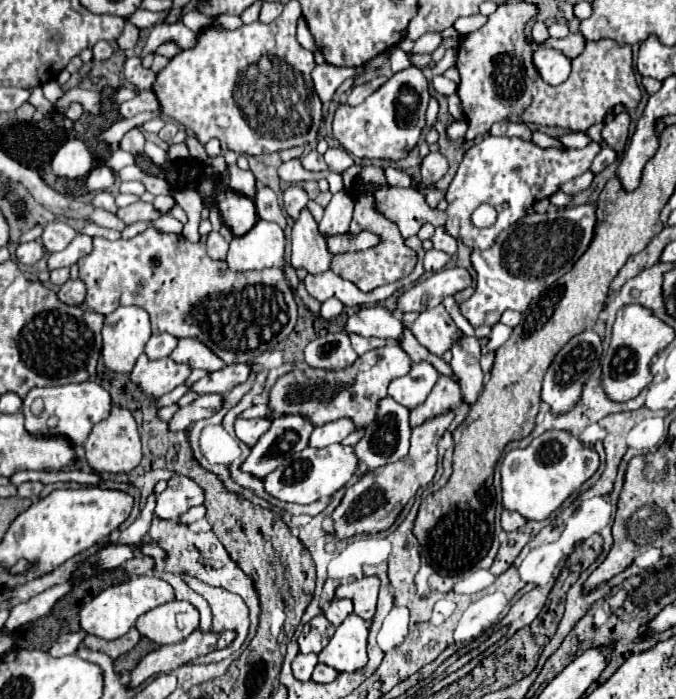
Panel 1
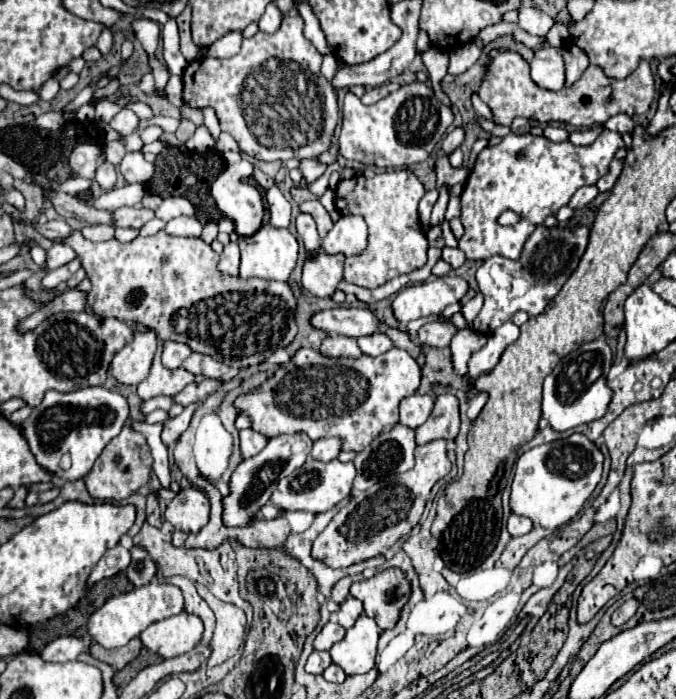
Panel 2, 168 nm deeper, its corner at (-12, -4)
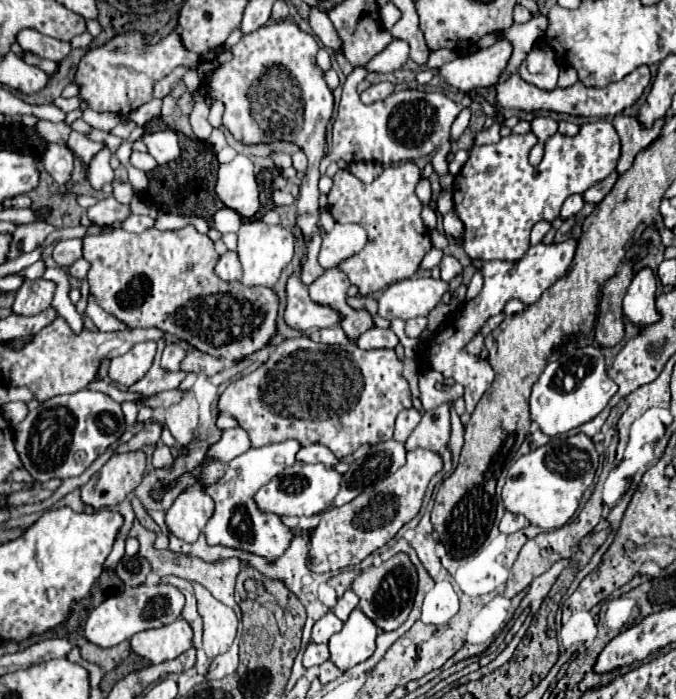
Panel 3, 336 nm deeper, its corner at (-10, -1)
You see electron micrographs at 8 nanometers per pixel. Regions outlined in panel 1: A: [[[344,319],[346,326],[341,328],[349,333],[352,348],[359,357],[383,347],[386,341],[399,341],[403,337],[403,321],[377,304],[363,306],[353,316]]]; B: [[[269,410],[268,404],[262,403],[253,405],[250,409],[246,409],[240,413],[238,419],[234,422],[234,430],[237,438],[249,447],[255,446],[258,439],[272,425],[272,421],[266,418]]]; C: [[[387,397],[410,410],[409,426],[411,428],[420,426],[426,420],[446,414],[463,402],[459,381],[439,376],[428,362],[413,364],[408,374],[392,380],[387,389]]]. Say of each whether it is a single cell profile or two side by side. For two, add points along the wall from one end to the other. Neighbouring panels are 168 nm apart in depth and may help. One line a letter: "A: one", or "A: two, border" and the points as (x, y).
A: two, border (349, 334), (352, 332), (364, 336), (384, 337), (387, 340)
B: two, border (265, 417), (251, 418), (238, 419)
C: two, border (439, 376), (424, 401), (410, 411)

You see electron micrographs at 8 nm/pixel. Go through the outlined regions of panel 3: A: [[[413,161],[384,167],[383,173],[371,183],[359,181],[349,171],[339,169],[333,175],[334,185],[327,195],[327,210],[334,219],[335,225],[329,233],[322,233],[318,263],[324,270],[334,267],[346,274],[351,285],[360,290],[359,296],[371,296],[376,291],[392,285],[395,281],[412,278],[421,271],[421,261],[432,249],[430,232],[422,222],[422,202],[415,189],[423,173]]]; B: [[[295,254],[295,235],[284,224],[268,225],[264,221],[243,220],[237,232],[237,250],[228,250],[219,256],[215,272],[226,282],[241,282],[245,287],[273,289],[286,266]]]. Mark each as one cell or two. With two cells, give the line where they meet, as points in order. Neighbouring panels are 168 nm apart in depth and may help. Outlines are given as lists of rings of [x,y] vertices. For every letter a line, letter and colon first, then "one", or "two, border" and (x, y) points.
A: two, border (335, 224), (357, 223), (366, 232), (365, 244), (361, 249), (346, 258), (337, 268)
B: two, border (236, 251), (241, 269), (241, 281)

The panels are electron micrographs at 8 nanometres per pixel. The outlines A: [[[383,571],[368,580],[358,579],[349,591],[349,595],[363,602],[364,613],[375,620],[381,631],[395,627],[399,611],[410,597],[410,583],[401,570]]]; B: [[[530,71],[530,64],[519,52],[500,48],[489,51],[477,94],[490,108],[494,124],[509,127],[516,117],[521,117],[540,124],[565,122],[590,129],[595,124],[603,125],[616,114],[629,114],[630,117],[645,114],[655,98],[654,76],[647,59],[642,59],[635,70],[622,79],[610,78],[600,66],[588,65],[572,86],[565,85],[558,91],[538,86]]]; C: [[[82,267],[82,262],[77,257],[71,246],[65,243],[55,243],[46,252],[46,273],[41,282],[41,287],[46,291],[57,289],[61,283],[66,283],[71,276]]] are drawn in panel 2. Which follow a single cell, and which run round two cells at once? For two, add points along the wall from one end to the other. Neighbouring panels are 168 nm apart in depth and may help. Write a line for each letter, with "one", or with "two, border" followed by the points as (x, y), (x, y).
A: one
B: one
C: two, border (77, 257), (61, 265), (46, 271)

